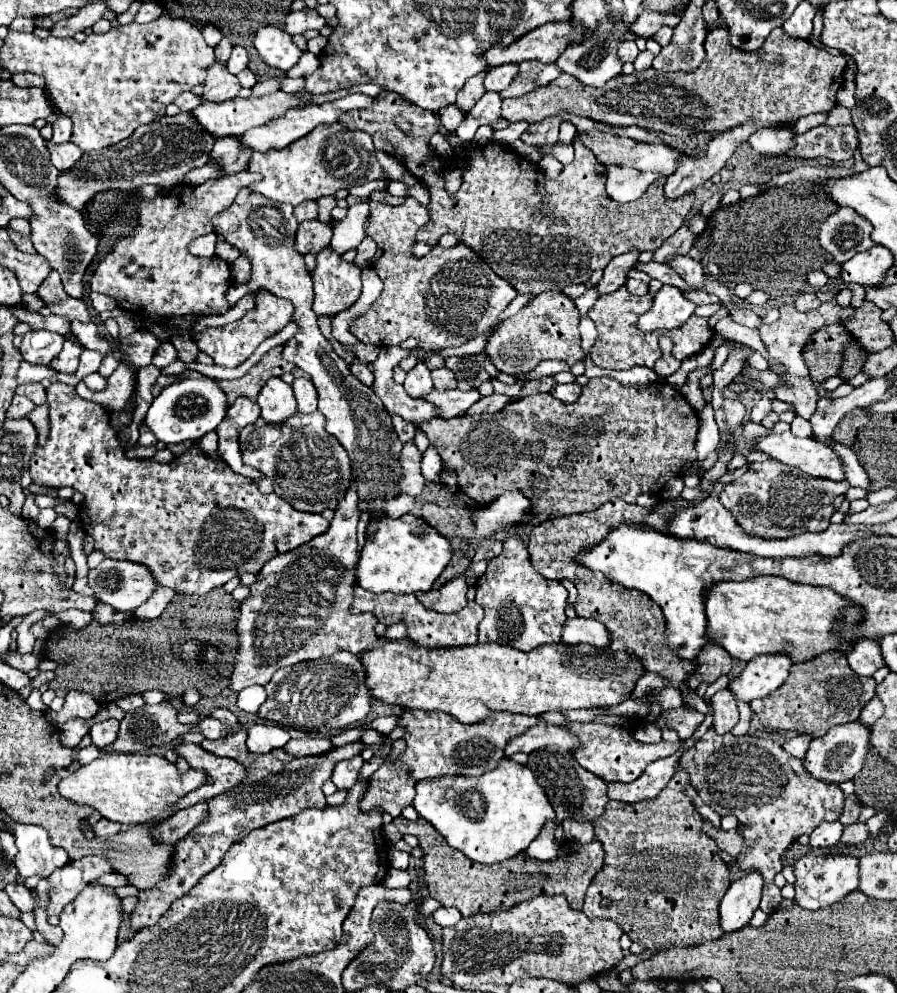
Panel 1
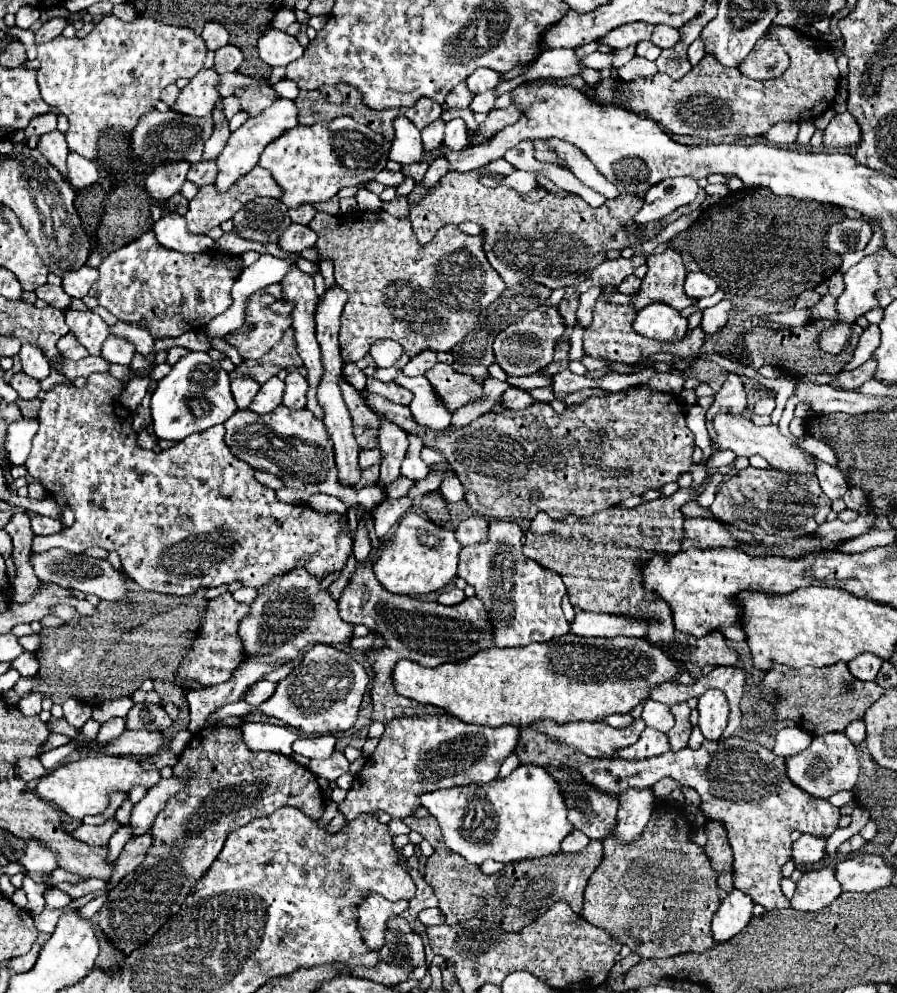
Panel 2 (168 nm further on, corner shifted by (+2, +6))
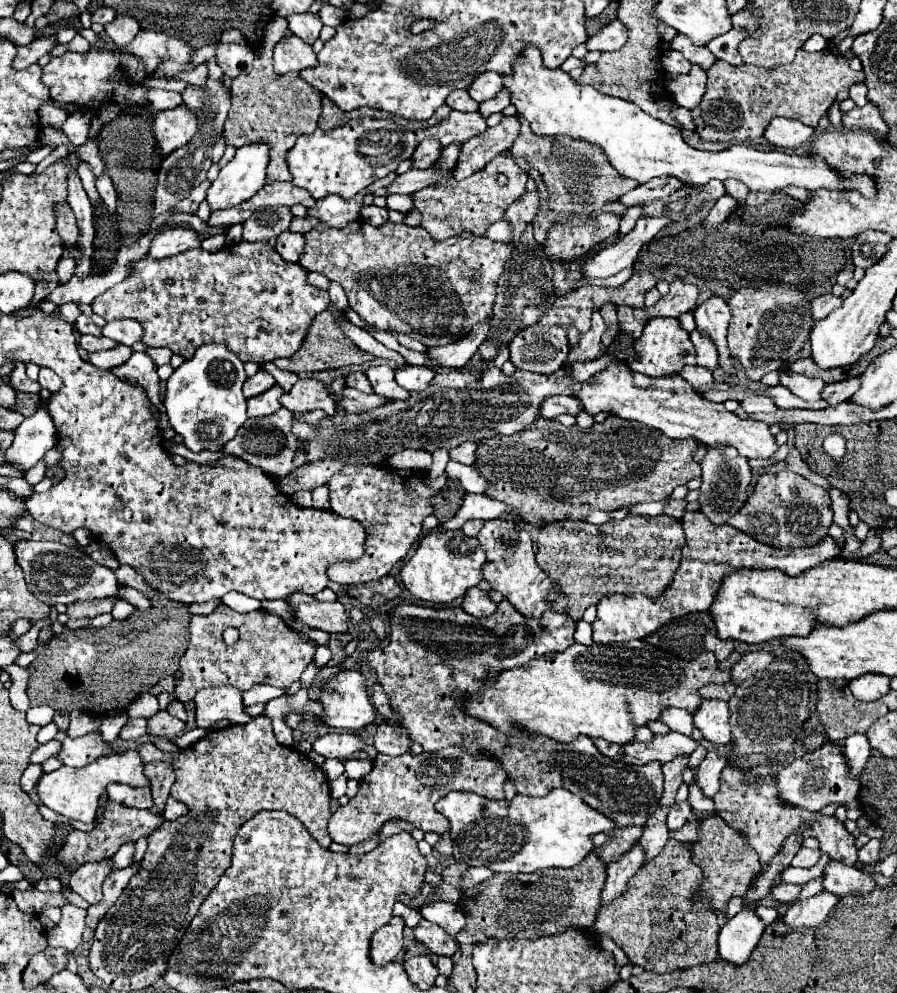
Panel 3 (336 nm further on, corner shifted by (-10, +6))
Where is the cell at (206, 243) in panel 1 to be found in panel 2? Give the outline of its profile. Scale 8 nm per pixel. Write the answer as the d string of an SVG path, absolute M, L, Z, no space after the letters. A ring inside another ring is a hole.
M168 212L164 214L156 224L154 224L154 232L156 232L156 240L176 252L208 252L216 246L216 242L202 234L202 236L194 236L190 234L186 228L182 228L182 216Z

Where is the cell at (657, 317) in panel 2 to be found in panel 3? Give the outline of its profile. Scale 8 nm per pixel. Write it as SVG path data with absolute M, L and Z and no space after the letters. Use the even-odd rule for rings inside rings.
M652 318L646 324L640 340L634 344L634 356L628 360L630 370L648 376L670 376L680 372L686 364L696 364L696 350L690 342L690 334L680 328L676 318Z

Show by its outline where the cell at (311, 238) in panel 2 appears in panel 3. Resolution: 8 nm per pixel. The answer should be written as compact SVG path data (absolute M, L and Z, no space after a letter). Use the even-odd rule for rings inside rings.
M282 232L276 238L276 252L284 260L296 262L304 250L304 234L294 234L294 232Z

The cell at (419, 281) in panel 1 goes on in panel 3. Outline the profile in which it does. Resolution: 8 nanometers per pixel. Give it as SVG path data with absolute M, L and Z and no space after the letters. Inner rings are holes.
M536 192L524 194L522 200L506 210L506 218L514 226L512 244L494 242L470 232L436 242L420 226L412 228L394 222L376 228L368 222L354 220L340 230L320 222L316 230L304 234L306 246L300 264L308 272L320 272L336 280L344 288L352 310L374 328L382 332L394 328L400 334L420 340L426 348L446 346L466 336L474 324L492 316L498 278L526 224L536 216L536 210Z

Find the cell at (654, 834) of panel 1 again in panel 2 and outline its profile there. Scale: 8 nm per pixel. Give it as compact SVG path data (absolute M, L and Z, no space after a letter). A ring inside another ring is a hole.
M660 802L648 820L642 836L634 844L622 844L612 832L604 844L604 856L600 866L588 880L584 890L584 908L582 916L598 926L606 928L622 944L628 944L632 952L638 952L642 958L666 958L684 952L704 952L714 946L710 932L712 916L720 904L720 886L716 884L718 872L714 872L710 858L702 852L692 840L692 824L686 818L684 810L674 808L666 802Z

